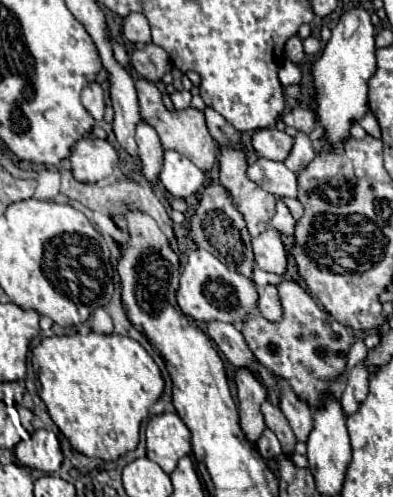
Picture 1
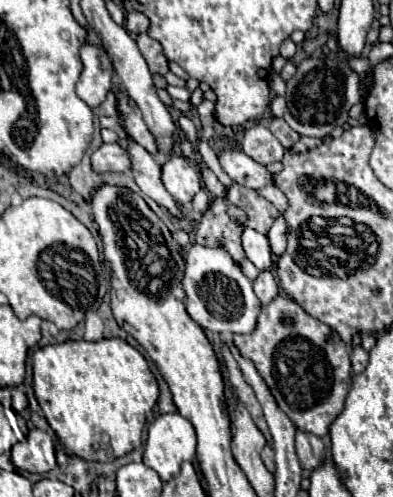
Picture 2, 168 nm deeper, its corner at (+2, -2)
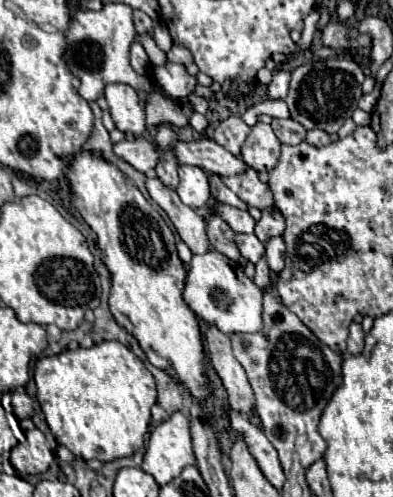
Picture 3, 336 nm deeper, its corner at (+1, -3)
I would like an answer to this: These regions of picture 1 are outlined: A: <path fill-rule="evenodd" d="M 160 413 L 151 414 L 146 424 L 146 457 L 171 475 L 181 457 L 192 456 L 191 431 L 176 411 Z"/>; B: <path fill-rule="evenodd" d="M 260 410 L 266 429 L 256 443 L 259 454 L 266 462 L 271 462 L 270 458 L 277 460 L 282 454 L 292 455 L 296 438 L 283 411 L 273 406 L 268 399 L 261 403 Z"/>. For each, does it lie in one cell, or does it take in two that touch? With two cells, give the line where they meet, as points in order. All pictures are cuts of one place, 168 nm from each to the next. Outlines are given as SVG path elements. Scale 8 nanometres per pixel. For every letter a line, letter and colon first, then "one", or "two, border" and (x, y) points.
A: one
B: two, border (266, 428), (268, 427), (274, 433), (283, 453)

